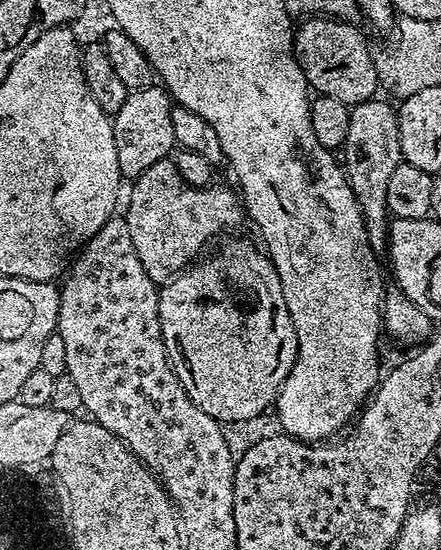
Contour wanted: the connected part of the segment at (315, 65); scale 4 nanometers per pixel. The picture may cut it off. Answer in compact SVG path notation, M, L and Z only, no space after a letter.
M313 17L302 23L305 24L295 31L295 54L305 79L317 95L335 97L335 101L343 101L352 109L378 94L377 67L359 28L337 17Z

